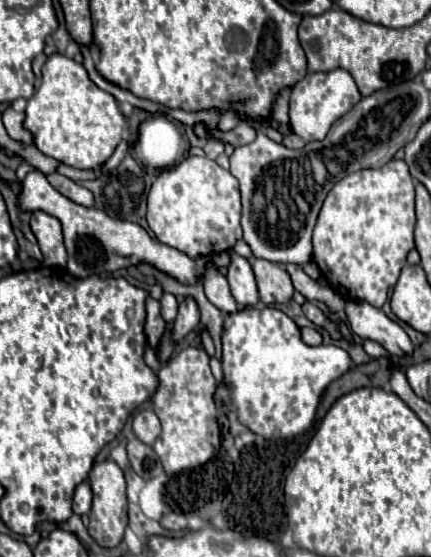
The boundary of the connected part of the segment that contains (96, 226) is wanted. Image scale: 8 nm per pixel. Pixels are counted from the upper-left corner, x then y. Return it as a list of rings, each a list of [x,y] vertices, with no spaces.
[[[31,171],[21,181],[21,193],[17,195],[17,207],[21,213],[41,209],[49,215],[55,215],[61,221],[61,227],[65,233],[65,247],[67,247],[67,255],[69,255],[67,271],[77,277],[113,273],[121,267],[129,267],[129,265],[137,265],[141,261],[147,261],[147,263],[155,265],[159,271],[175,277],[177,281],[191,285],[191,283],[195,283],[195,279],[199,275],[203,275],[207,259],[213,259],[213,263],[217,263],[217,267],[229,265],[227,253],[191,259],[173,247],[167,247],[159,241],[153,241],[149,237],[149,233],[137,223],[125,223],[121,219],[111,219],[109,215],[105,215],[103,211],[97,211],[95,207],[77,205],[71,199],[67,199],[65,195],[61,195],[57,189],[53,189],[41,171]]]

